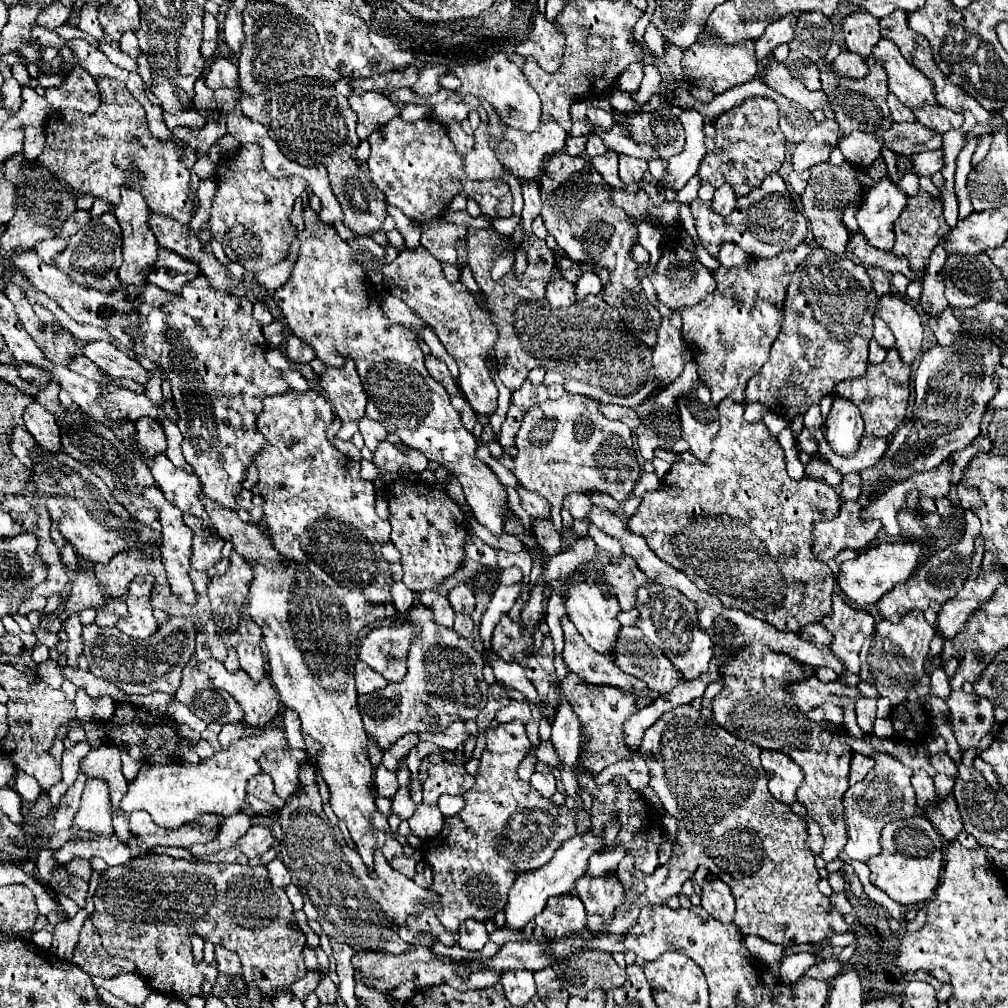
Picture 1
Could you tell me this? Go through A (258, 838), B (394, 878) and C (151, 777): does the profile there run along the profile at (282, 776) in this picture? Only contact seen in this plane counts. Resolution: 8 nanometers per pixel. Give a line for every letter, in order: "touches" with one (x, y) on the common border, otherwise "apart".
A: apart
B: touches (299, 777)
C: touches (265, 753)

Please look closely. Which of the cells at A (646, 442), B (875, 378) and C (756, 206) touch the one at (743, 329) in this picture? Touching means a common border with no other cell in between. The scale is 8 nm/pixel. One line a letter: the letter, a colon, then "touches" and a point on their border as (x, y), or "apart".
A: touches (696, 370)
B: apart
C: touches (776, 255)

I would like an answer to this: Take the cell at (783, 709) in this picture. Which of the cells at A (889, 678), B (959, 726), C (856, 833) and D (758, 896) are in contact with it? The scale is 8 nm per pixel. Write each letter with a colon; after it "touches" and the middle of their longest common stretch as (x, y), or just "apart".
A: apart
B: apart
C: touches (842, 817)
D: touches (735, 734)

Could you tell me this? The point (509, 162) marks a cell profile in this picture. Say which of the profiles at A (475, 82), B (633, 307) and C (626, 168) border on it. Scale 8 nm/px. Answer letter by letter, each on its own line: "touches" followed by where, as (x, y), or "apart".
A: touches (522, 130)
B: touches (545, 162)
C: apart

